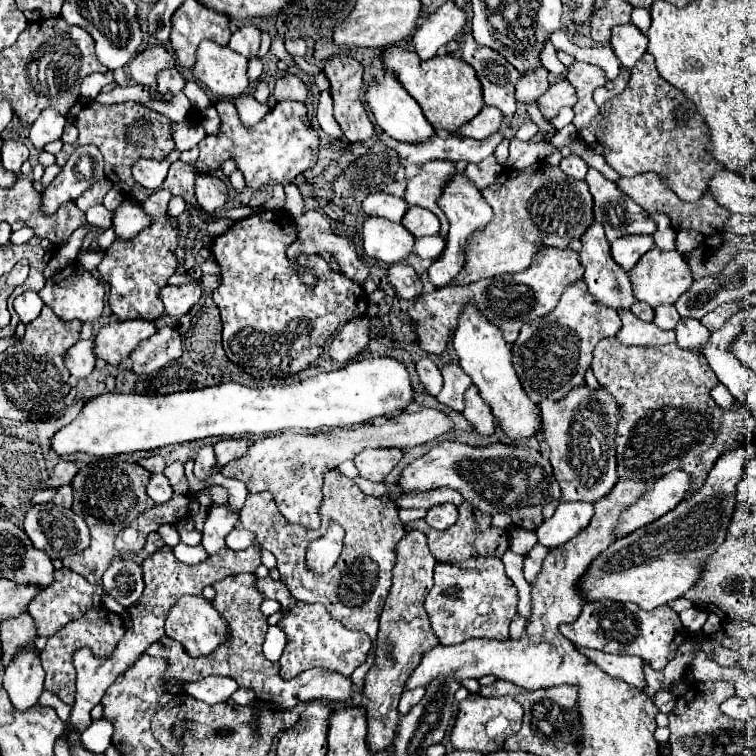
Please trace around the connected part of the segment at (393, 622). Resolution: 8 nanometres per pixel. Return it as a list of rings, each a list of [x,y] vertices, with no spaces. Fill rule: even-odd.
[[[406,530],[404,538],[396,544],[396,566],[392,576],[392,588],[384,602],[380,614],[380,630],[378,630],[378,646],[376,646],[376,662],[366,674],[362,696],[366,698],[366,714],[368,714],[368,736],[366,744],[372,754],[388,750],[396,736],[398,726],[398,700],[404,692],[406,680],[412,670],[420,664],[422,656],[438,646],[432,628],[428,626],[428,614],[424,614],[424,598],[432,588],[432,570],[436,558],[428,550],[426,534],[420,530]]]

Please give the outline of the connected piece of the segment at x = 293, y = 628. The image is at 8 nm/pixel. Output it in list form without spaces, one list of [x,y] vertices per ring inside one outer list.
[[[256,578],[254,586],[266,598],[278,600],[284,612],[288,608],[284,618],[278,622],[278,626],[286,634],[286,648],[280,658],[280,678],[282,680],[292,680],[294,676],[298,676],[300,672],[304,672],[308,668],[322,668],[328,672],[338,672],[338,674],[350,676],[366,660],[368,650],[372,646],[370,638],[366,634],[344,628],[342,622],[334,620],[322,604],[304,604],[304,602],[294,600],[292,594],[288,594],[286,586],[272,578]]]

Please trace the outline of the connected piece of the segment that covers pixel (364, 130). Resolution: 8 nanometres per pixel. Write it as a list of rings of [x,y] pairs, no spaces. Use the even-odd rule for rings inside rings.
[[[332,56],[330,60],[326,60],[324,74],[330,80],[330,94],[334,98],[334,118],[338,126],[342,128],[346,140],[350,142],[370,140],[374,134],[374,126],[362,104],[362,86],[364,86],[362,84],[362,64],[354,60],[352,56]]]

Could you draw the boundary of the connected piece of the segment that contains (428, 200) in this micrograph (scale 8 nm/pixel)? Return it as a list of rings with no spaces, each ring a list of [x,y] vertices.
[[[444,160],[426,162],[420,166],[420,172],[416,176],[406,180],[406,194],[404,194],[404,200],[408,204],[426,208],[438,216],[440,220],[438,234],[444,238],[444,244],[446,244],[446,218],[444,212],[438,210],[436,198],[440,196],[440,186],[444,184],[444,178],[448,178],[452,170],[456,170],[452,162],[444,162]]]

